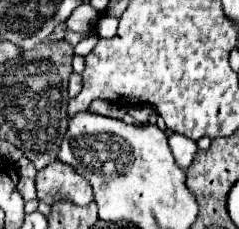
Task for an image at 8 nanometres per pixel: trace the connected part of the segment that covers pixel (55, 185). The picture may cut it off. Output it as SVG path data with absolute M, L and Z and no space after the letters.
M57 160L51 166L37 172L35 176L37 200L45 204L53 204L59 198L67 198L73 202L73 194L67 190L71 190L71 186L81 186L81 182L89 186L89 182L83 176L79 176L71 166Z

